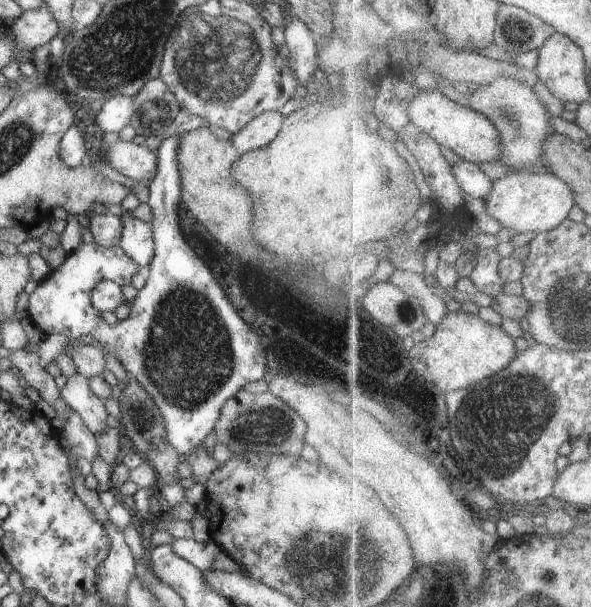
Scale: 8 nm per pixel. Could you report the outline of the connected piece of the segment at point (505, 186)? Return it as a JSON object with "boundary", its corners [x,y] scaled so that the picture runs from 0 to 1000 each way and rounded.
{"boundary":[[[866,283],[851,295],[841,295],[834,316],[824,323],[826,356],[841,359],[853,376],[871,379],[875,387],[888,382],[909,386],[946,376],[963,359],[973,336],[973,313],[939,285]]]}

